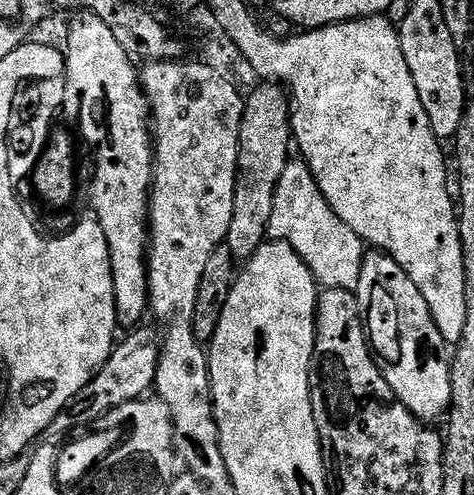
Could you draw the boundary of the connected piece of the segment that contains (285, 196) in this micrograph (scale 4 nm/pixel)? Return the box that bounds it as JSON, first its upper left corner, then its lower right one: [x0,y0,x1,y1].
[268,158,366,294]

